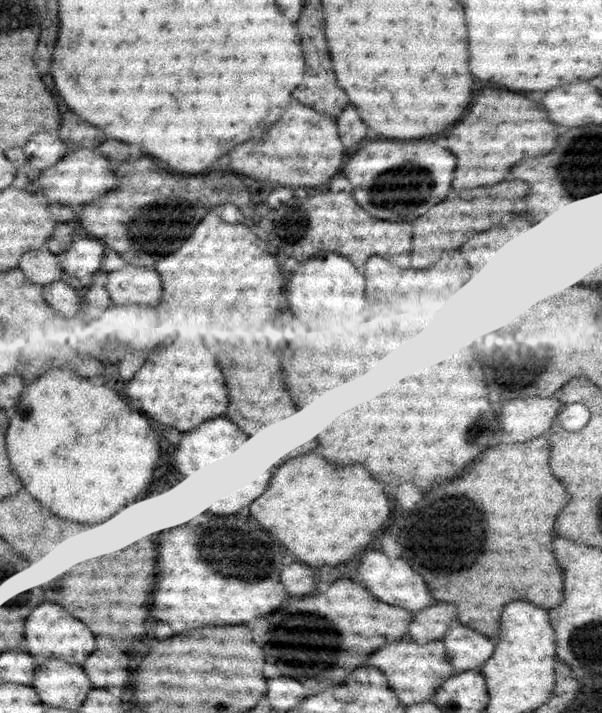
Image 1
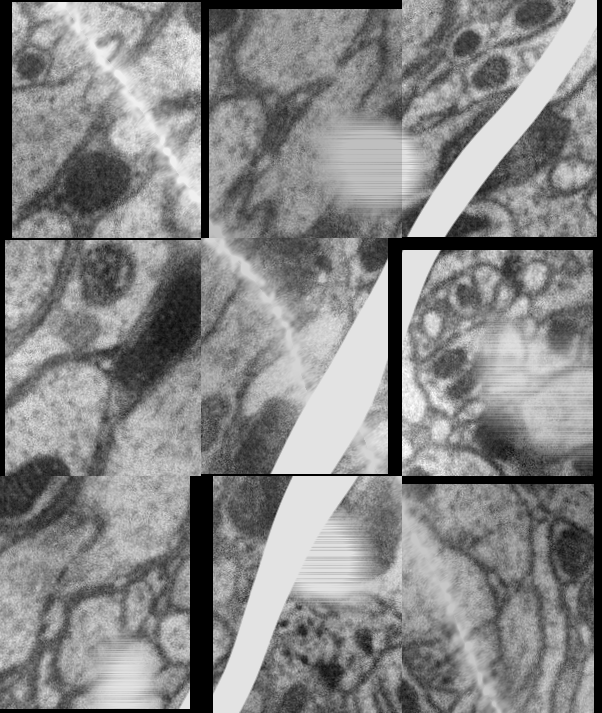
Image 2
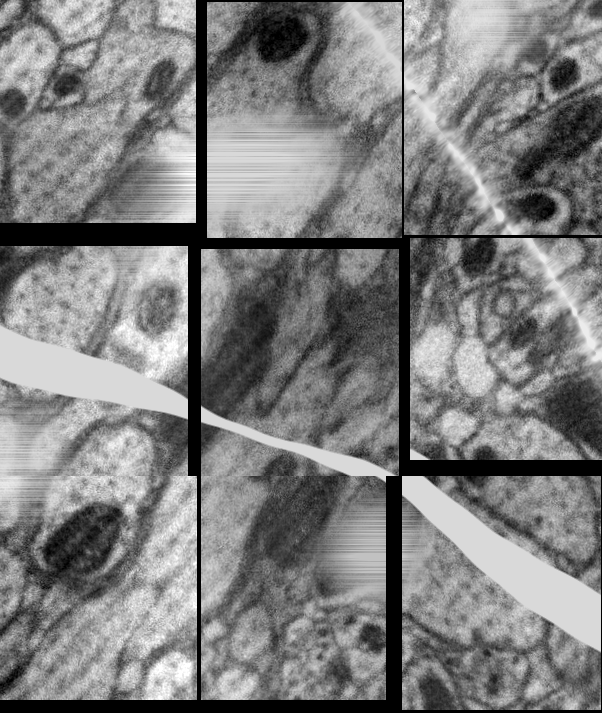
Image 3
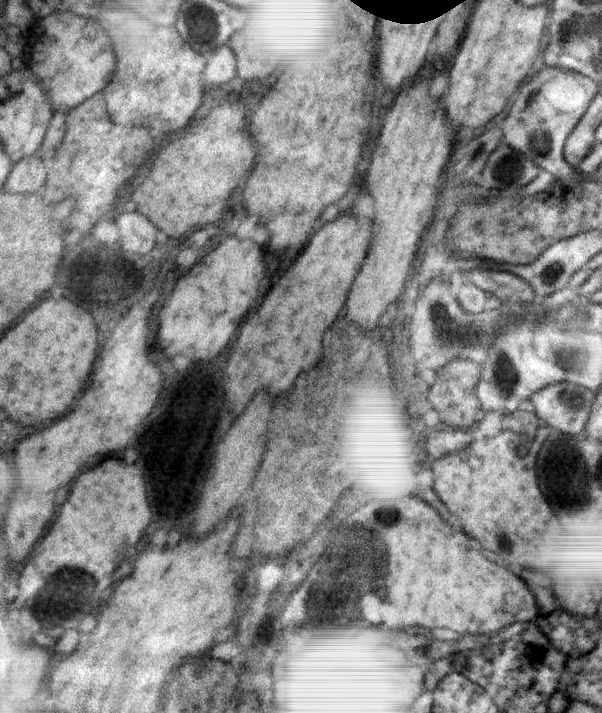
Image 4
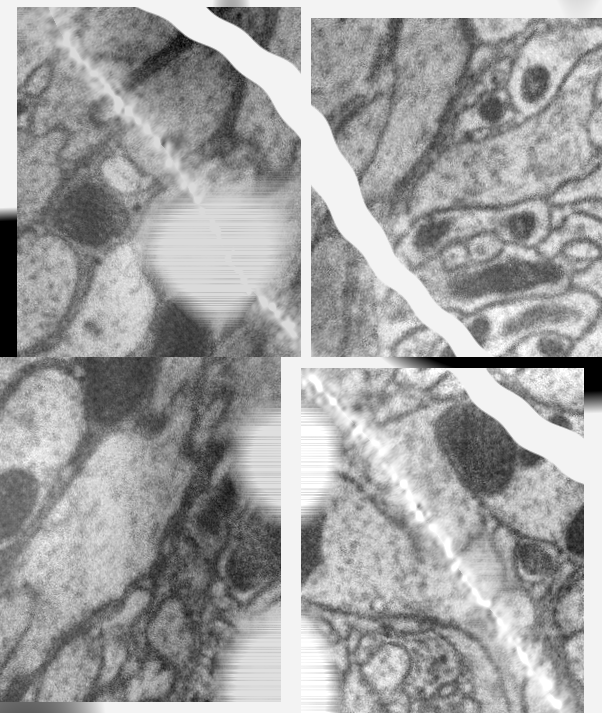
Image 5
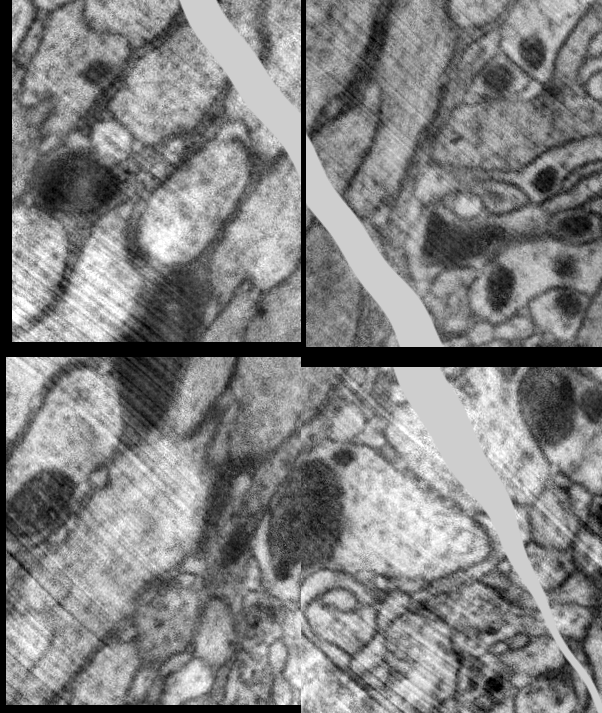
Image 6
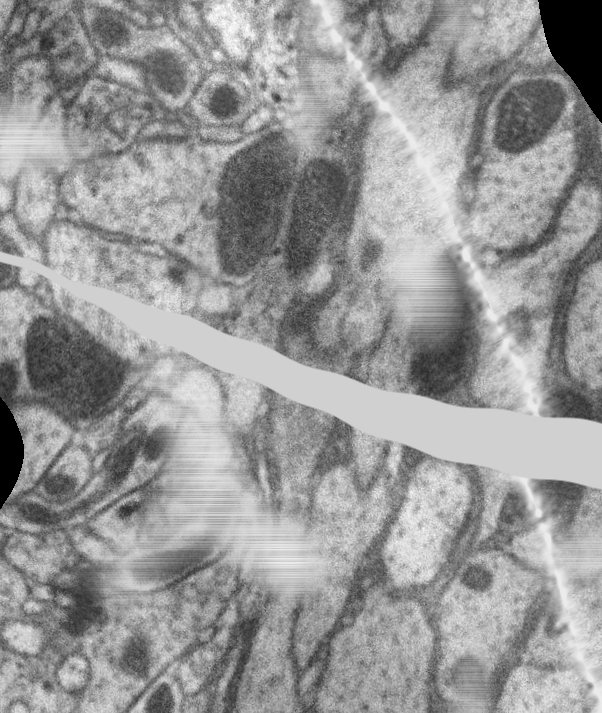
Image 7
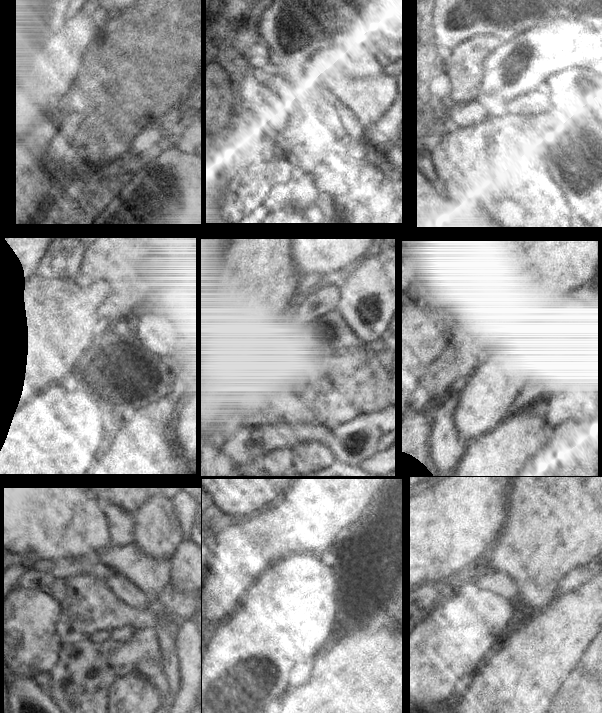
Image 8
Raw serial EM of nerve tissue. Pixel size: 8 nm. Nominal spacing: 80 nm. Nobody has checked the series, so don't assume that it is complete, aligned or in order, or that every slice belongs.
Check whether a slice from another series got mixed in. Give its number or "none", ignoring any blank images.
1

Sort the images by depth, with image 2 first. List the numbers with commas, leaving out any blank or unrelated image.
2, 3, 7, 5, 8, 6, 4

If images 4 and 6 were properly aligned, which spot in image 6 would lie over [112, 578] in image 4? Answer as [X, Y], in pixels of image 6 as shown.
[85, 487]

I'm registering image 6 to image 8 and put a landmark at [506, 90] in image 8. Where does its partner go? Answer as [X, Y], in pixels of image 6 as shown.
[493, 321]

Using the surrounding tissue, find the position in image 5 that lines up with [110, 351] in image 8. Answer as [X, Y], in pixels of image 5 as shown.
[73, 197]

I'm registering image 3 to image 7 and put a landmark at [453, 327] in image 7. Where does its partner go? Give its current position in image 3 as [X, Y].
[222, 365]

